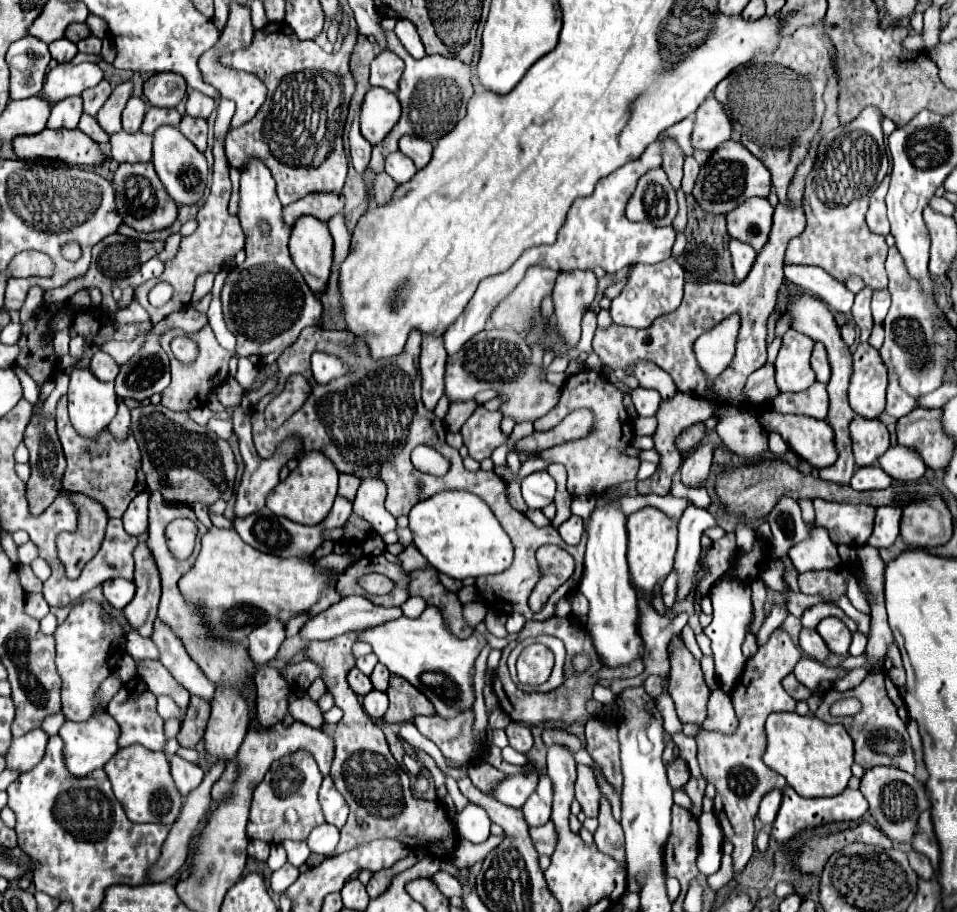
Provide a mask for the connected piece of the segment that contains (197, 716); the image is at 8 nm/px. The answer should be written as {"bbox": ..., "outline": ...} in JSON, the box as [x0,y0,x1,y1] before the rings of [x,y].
{"bbox":[178,696,210,748],"outline":[[[192,696],[184,724],[178,732],[178,744],[182,748],[194,748],[204,736],[208,718],[210,718],[210,704],[200,696]]]}

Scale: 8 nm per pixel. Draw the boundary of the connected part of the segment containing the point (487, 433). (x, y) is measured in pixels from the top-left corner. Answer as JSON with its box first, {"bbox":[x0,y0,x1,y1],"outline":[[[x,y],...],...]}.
{"bbox":[462,406,508,462],"outline":[[[478,406],[462,426],[464,444],[474,460],[482,462],[494,452],[494,448],[502,446],[508,440],[508,436],[504,436],[500,430],[500,420],[500,412],[490,412],[484,406]]]}

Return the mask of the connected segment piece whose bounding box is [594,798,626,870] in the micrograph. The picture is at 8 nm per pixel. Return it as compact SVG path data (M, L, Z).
M602 798L600 802L600 814L598 814L598 827L594 834L594 842L600 852L614 858L622 868L626 870L626 854L624 854L624 832L620 830L620 824L614 820L610 802Z

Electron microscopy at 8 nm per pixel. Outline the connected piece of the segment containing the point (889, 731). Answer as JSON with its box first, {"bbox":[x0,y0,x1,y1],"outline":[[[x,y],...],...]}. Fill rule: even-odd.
{"bbox":[816,668,916,774],"outline":[[[872,668],[868,672],[868,676],[862,680],[860,686],[848,690],[848,692],[836,692],[836,690],[828,690],[822,698],[822,704],[820,708],[816,710],[816,716],[828,724],[834,724],[834,722],[842,722],[848,730],[848,734],[852,736],[854,740],[854,746],[856,746],[856,762],[868,770],[868,768],[874,768],[874,766],[896,766],[908,774],[914,774],[914,768],[916,768],[916,762],[914,762],[914,754],[912,754],[912,746],[910,746],[910,736],[906,732],[906,722],[908,722],[908,716],[902,718],[898,714],[898,708],[896,704],[890,700],[888,692],[886,692],[886,676],[884,676],[884,670],[880,668]],[[848,696],[854,696],[860,700],[862,704],[862,710],[854,716],[848,716],[848,718],[834,718],[830,716],[830,706],[840,700],[840,698],[848,698]]]}

